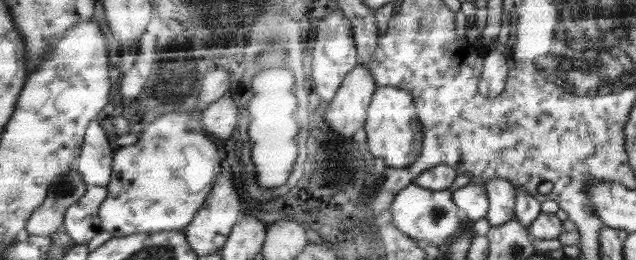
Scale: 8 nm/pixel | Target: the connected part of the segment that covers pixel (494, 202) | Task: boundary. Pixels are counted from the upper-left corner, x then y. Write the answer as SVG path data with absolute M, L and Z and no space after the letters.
M493 177L485 183L484 188L490 201L486 218L492 227L507 223L516 216L516 190L509 179Z

